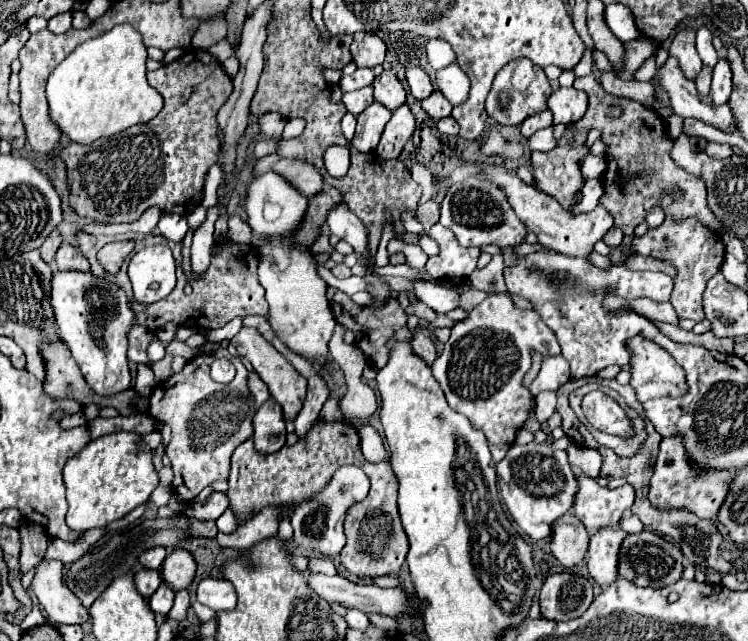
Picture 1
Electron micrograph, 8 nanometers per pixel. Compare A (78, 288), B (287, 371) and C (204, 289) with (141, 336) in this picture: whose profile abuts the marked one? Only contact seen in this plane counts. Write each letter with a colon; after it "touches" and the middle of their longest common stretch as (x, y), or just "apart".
A: touches (127, 343)
B: apart
C: touches (144, 327)

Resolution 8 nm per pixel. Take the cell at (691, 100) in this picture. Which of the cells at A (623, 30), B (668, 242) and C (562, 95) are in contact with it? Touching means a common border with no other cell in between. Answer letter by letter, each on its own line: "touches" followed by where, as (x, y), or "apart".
A: apart
B: apart
C: apart

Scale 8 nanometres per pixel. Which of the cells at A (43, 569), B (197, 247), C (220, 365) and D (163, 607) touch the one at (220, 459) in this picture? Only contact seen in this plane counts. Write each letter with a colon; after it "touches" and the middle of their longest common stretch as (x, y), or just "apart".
A: apart
B: apart
C: touches (232, 365)
D: apart

